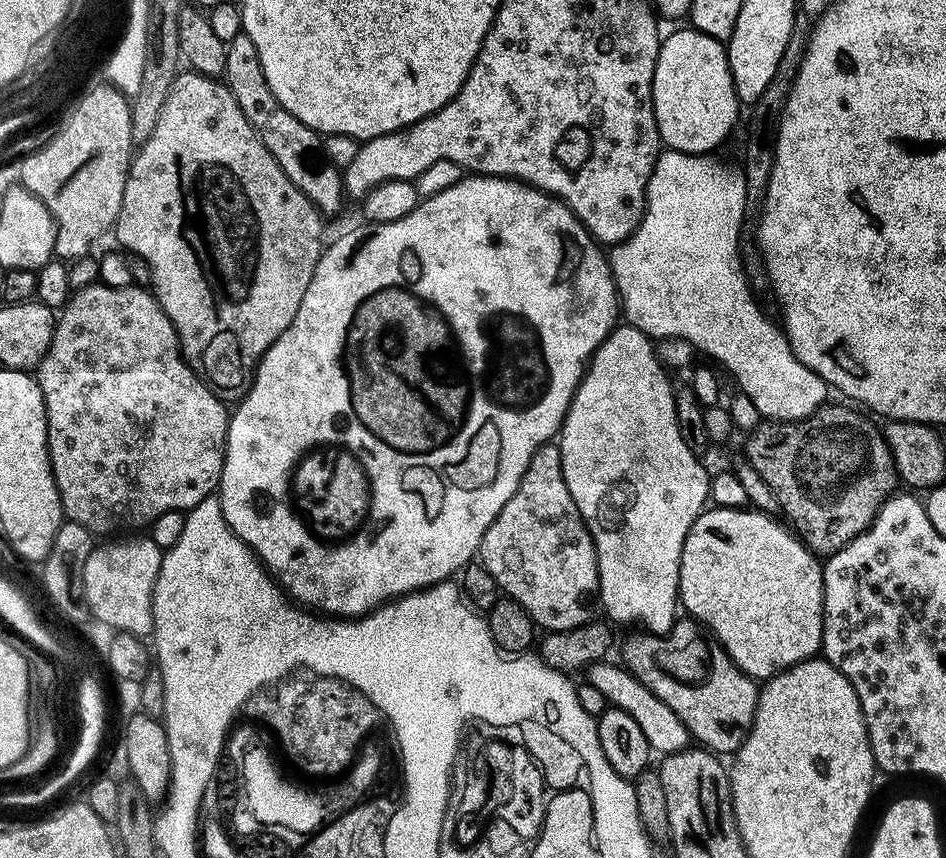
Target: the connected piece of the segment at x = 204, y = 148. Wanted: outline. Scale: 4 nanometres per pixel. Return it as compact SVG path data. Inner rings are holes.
M184 70L177 75L172 89L169 90L161 113L158 114L154 132L144 145L135 149L132 164L128 168L128 181L122 194L120 213L116 215L114 231L121 249L140 254L149 263L150 274L153 275L151 287L154 289L156 300L175 326L185 353L198 365L203 379L211 385L221 400L236 402L248 393L256 370L260 366L260 360L272 343L294 322L298 306L302 306L302 298L306 298L306 286L310 286L310 278L314 278L320 253L326 247L324 224L320 219L322 219L320 209L312 205L310 198L306 198L306 194L302 194L302 190L298 190L298 186L294 186L290 178L286 178L274 154L266 150L254 126L248 121L246 114L242 114L238 102L234 102L232 91L227 84L211 76Z

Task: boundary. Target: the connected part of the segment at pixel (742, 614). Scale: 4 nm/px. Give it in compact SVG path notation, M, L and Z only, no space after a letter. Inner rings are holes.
M751 506L741 508L709 507L701 512L699 518L690 526L686 542L682 546L680 559L680 595L679 603L689 617L699 620L707 631L724 647L726 654L734 663L757 682L769 680L777 672L786 672L804 660L813 659L822 648L822 626L824 625L824 570L816 553L811 552L804 541L796 535L787 523L775 520L767 511L759 511Z

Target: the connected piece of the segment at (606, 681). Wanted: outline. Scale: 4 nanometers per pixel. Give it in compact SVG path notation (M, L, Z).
M597 662L591 665L586 672L587 683L594 685L607 698L611 707L622 709L626 714L630 714L630 718L634 718L634 722L638 722L642 734L646 734L646 742L650 742L653 753L681 752L683 748L689 747L690 735L682 718L678 718L678 714L674 714L674 710L670 710L670 706L666 706L662 698L646 690L646 686L642 686L642 682L638 682L638 678L634 678L634 674L627 668L619 663L608 663Z

